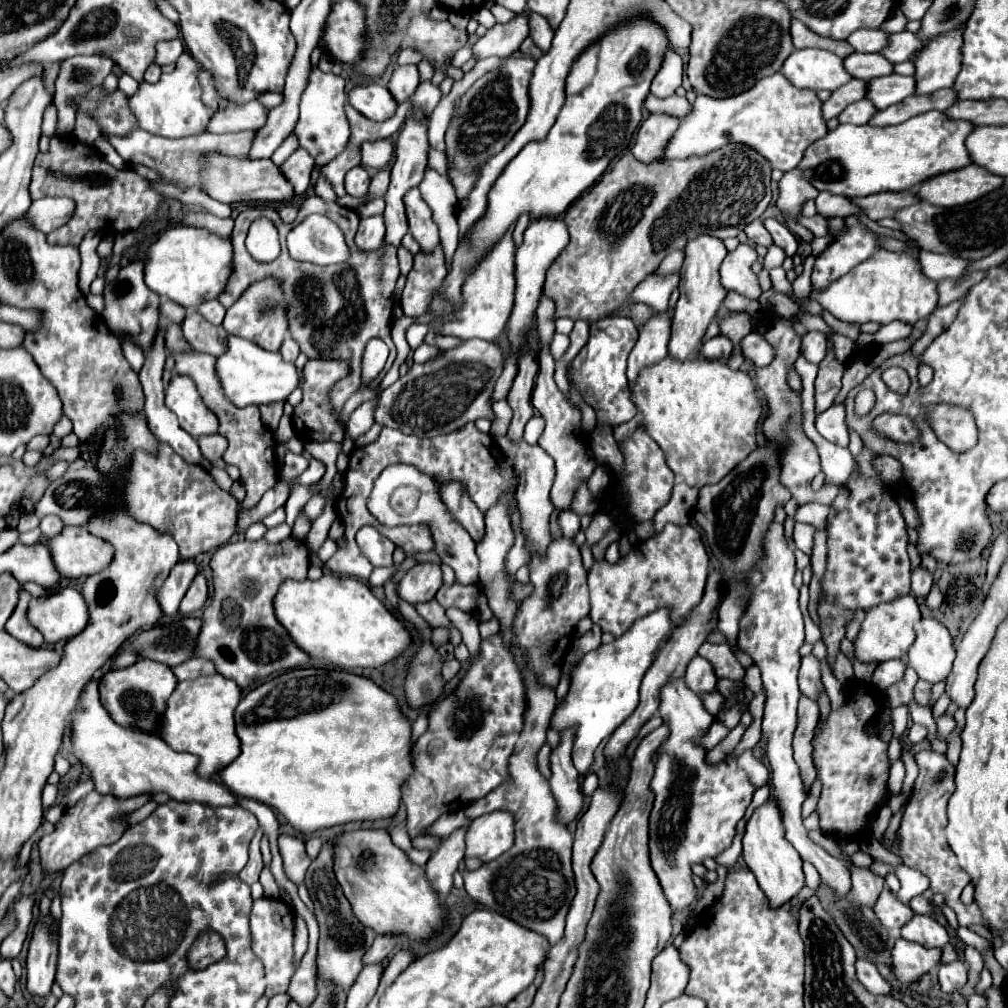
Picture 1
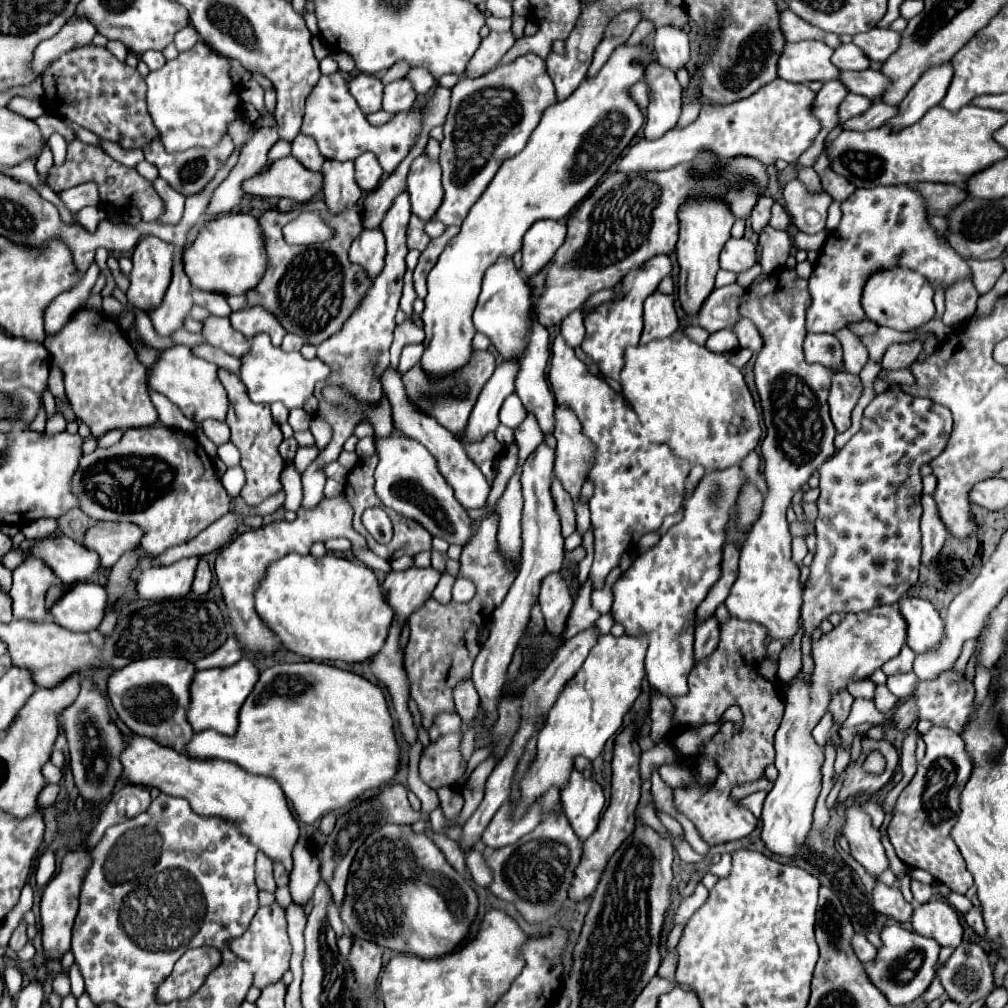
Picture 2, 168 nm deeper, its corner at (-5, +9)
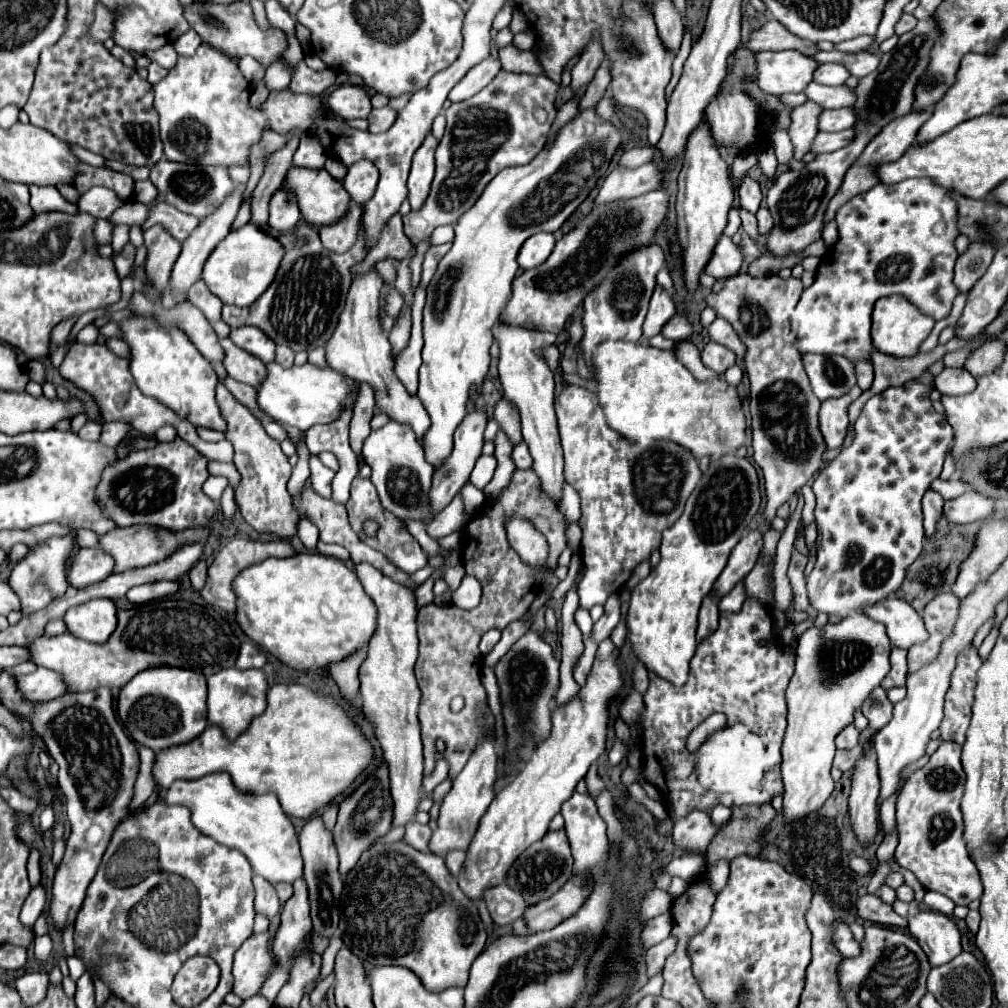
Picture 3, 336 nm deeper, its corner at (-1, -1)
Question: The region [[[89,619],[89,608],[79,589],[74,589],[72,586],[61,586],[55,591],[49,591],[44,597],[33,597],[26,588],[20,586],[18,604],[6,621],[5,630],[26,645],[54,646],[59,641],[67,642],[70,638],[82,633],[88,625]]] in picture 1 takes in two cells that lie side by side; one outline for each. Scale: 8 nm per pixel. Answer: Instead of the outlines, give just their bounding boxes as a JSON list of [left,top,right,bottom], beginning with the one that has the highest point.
[[5,586,45,647],[27,586,90,646]]

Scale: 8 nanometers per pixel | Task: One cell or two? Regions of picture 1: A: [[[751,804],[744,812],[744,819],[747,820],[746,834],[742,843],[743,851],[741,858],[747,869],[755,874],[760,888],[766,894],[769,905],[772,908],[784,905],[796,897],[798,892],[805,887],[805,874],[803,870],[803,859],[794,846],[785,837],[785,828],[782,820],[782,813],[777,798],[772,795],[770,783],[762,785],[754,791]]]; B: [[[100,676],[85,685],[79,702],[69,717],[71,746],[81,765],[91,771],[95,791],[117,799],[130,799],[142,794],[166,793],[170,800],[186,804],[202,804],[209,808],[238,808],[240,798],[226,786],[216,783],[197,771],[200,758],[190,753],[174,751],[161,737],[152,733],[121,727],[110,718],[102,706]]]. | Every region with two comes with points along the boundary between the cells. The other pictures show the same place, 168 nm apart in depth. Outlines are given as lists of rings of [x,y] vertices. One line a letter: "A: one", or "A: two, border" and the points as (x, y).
A: two, border (771, 794), (751, 813), (747, 821)
B: one

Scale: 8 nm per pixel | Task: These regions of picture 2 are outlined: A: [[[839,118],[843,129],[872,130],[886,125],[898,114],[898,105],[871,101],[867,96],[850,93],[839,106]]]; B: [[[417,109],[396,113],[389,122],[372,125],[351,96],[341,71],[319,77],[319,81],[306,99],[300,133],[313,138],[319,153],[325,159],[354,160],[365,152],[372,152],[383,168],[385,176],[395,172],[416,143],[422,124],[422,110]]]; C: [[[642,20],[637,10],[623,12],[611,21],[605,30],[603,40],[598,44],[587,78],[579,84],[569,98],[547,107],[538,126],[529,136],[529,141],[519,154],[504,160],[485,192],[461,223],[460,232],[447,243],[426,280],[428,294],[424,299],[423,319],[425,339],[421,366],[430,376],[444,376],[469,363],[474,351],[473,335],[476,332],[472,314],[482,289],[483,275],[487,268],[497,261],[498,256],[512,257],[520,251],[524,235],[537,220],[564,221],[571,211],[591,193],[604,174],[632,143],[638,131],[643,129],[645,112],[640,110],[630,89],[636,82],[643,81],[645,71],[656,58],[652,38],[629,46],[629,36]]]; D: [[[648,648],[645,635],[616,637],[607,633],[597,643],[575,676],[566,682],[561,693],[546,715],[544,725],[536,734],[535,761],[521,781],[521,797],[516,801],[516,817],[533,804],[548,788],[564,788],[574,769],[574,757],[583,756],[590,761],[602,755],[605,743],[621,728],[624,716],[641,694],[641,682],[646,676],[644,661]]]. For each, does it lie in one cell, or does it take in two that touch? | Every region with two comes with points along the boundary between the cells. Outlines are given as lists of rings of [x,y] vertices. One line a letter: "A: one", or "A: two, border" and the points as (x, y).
A: two, border (873, 102), (863, 113), (841, 123)
B: one
C: two, border (624, 43), (620, 43), (608, 55), (595, 75), (587, 78)
D: one

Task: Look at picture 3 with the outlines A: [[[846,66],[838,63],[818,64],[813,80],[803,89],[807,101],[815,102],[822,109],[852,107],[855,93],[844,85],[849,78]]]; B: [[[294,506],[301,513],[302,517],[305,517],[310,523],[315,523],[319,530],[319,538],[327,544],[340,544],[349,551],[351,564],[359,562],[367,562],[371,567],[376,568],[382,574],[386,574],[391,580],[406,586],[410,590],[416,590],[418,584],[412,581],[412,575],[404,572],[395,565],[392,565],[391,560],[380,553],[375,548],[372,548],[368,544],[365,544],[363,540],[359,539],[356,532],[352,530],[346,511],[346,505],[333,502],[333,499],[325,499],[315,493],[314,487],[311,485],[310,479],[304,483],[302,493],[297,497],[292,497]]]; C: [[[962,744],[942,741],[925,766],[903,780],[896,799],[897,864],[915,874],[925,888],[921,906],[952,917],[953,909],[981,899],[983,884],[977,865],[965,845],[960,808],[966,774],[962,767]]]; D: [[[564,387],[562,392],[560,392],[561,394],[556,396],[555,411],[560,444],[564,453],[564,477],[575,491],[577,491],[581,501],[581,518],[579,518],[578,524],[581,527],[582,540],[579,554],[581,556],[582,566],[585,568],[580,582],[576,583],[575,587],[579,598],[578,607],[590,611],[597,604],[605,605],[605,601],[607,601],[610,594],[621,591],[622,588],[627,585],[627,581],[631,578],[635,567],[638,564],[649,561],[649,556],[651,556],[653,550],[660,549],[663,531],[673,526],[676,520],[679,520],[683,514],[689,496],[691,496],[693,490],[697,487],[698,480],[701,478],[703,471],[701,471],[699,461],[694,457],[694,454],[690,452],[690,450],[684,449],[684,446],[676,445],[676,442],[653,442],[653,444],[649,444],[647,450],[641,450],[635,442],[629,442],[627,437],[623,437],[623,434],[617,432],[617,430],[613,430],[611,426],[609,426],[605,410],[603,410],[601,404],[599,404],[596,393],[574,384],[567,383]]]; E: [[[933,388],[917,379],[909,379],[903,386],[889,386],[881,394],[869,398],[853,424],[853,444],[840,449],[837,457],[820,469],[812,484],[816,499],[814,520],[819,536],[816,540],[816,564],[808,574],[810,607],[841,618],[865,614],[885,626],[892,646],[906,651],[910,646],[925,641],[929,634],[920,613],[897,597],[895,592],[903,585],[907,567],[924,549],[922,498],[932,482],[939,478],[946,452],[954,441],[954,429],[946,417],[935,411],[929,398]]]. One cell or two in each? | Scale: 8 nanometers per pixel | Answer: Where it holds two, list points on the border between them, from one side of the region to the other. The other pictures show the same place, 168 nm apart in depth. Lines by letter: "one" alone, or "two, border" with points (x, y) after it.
A: two, border (812, 81), (825, 85), (843, 85)
B: one
C: two, border (926, 891), (932, 890), (941, 893), (955, 905)
D: one
E: two, border (894, 595), (892, 594), (873, 604), (866, 605), (861, 612)

